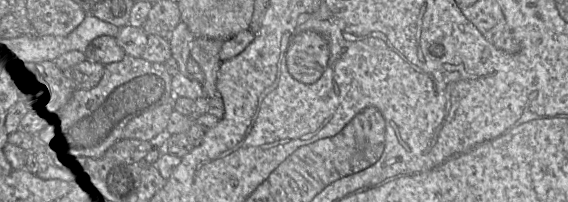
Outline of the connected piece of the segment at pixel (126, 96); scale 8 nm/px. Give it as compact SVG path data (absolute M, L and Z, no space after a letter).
M127 54L121 61L105 65L104 74L95 87L76 89L62 105L62 127L54 139L54 151L110 148L122 138L122 132L131 119L161 104L176 101L178 97L175 97L171 88L172 77L164 63L154 63Z

